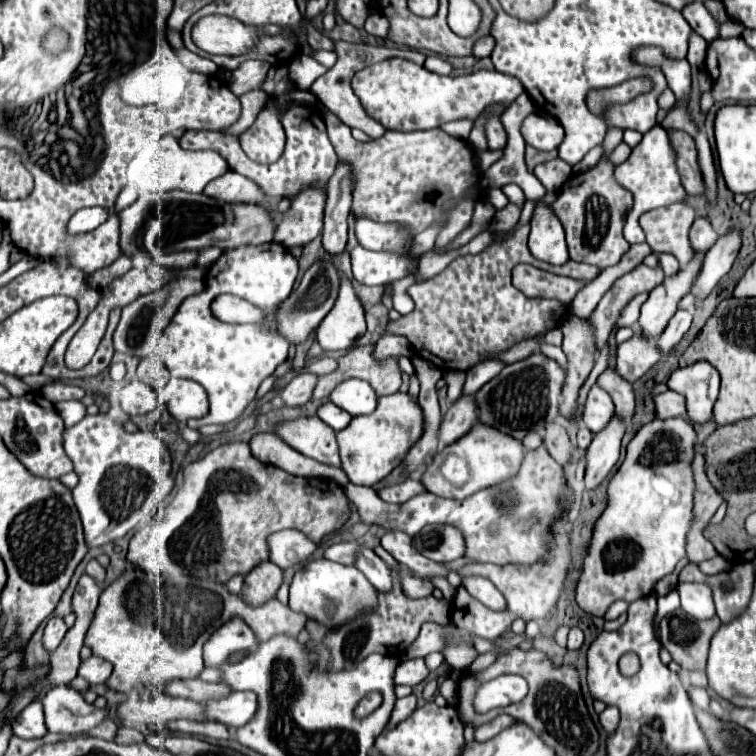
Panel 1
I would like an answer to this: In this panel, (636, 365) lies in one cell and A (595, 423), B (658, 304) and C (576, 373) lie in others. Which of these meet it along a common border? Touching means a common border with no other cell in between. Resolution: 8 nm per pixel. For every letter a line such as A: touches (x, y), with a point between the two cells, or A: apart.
A: apart
B: touches (643, 336)
C: apart

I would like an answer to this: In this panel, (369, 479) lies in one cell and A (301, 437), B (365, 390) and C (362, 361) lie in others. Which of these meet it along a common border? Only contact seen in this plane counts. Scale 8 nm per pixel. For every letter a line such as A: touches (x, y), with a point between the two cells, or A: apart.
A: touches (338, 449)
B: touches (371, 412)
C: touches (389, 394)

